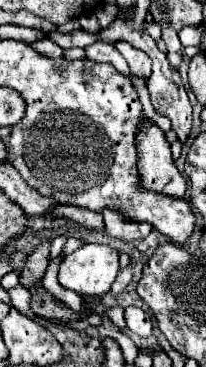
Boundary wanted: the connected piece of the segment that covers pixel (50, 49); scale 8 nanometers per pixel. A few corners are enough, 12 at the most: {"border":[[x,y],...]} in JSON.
{"border":[[42,39],[30,43],[34,51],[46,57],[62,57],[62,49],[50,41]]}

